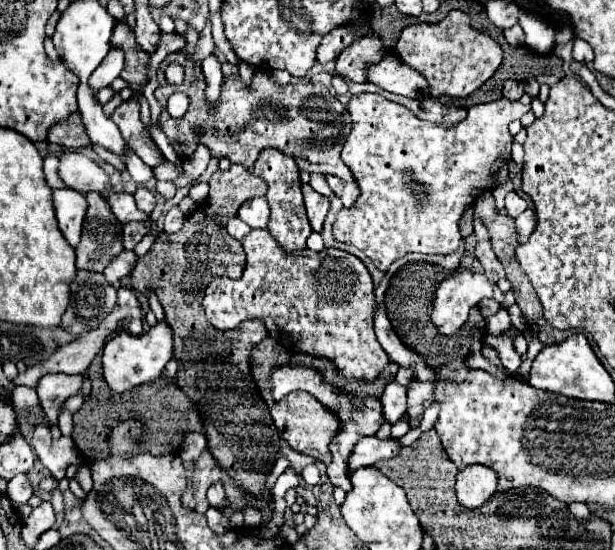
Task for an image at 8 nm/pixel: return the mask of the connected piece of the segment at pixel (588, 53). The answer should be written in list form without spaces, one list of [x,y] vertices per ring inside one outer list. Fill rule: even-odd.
[[[574,38],[574,48],[572,48],[572,58],[578,60],[578,62],[592,62],[594,60],[594,52],[592,52],[592,46],[588,42],[584,42],[582,38]]]

